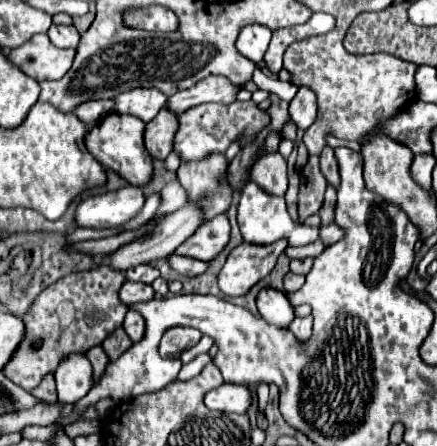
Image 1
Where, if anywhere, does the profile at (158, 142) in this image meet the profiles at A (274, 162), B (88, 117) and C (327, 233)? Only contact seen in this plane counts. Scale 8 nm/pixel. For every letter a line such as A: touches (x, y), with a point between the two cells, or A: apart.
A: apart
B: apart
C: apart

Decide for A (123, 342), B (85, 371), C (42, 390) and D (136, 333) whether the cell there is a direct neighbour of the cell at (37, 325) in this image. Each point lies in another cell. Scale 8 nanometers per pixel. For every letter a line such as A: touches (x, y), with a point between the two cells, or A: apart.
A: touches (109, 335)
B: touches (65, 357)
C: touches (41, 380)
D: touches (124, 317)

